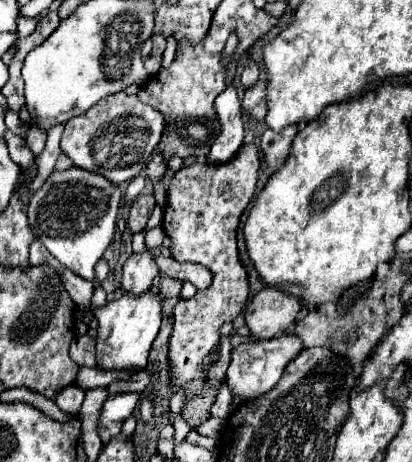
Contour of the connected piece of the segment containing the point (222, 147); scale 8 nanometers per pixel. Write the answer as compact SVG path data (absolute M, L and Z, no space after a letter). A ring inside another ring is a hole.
M228 84L226 90L216 98L214 110L216 110L222 130L220 130L218 138L214 140L206 160L210 164L224 164L224 162L232 160L232 156L236 156L236 152L242 146L242 138L244 138L244 122L240 116L240 98L232 84Z

